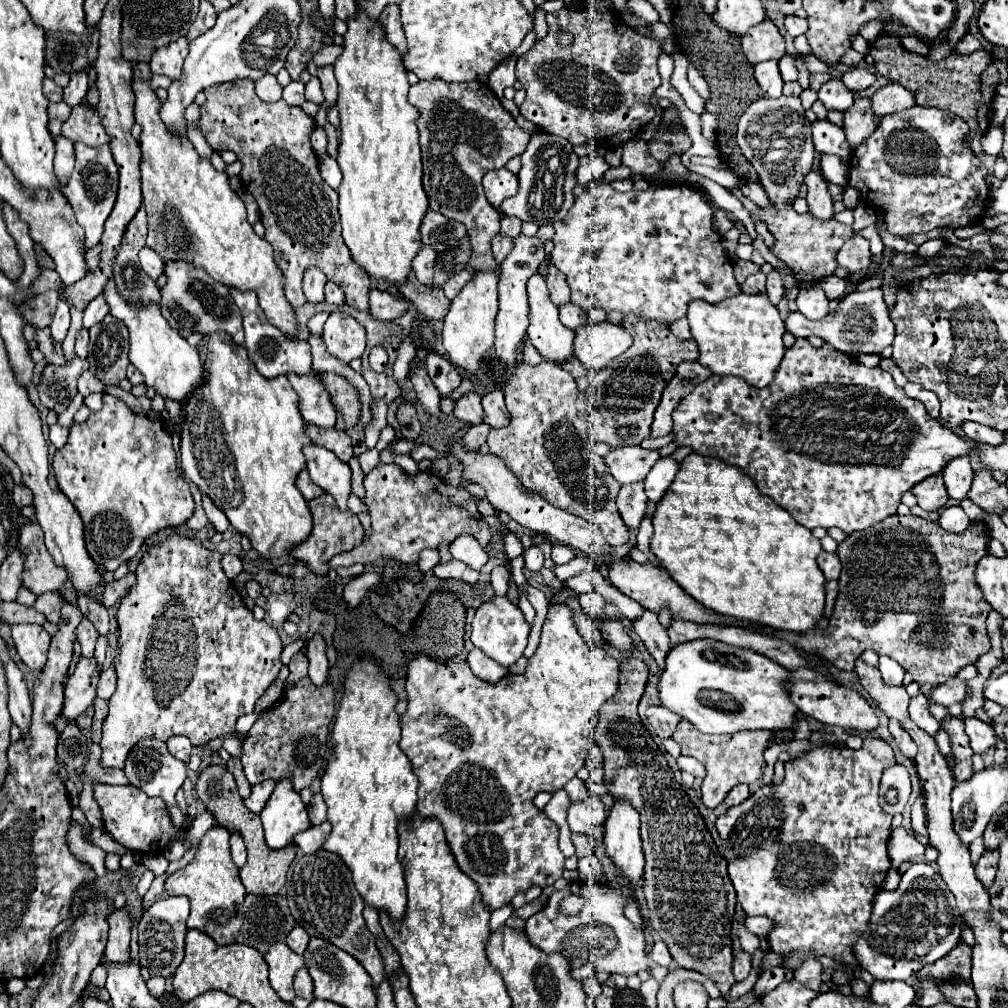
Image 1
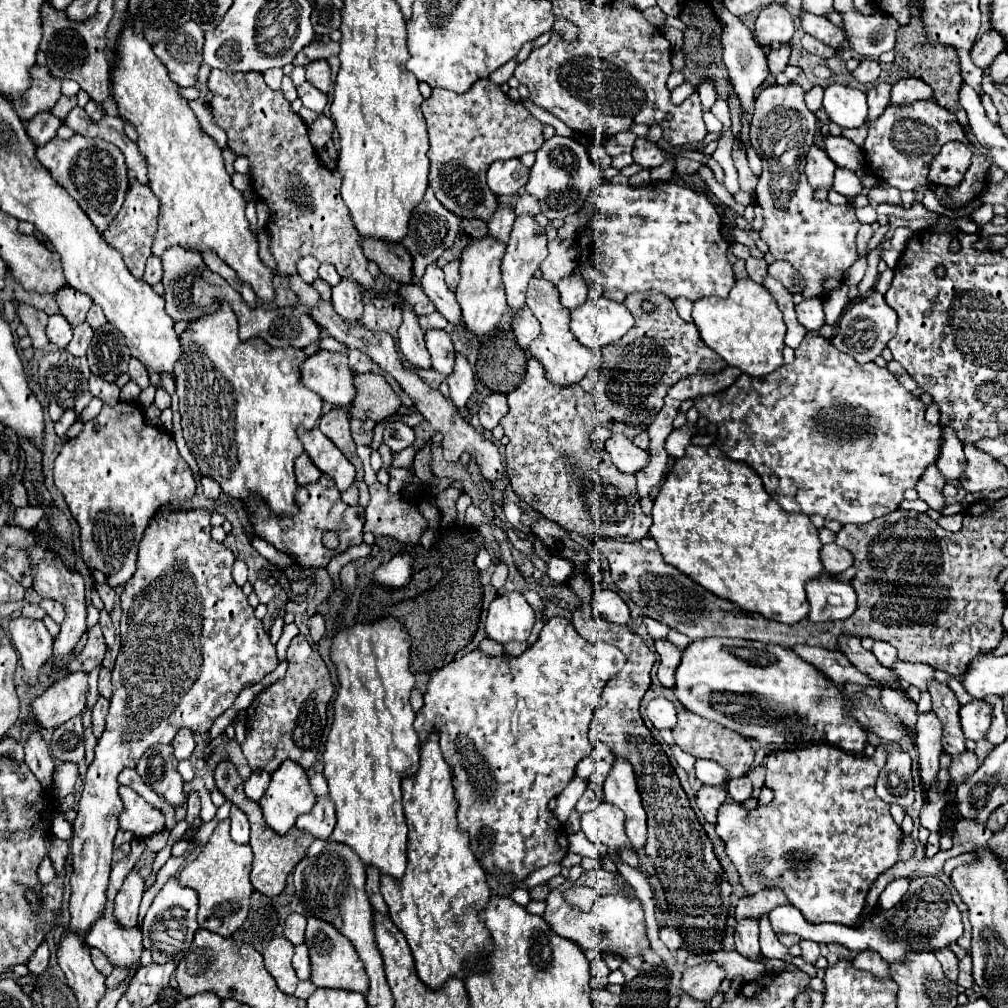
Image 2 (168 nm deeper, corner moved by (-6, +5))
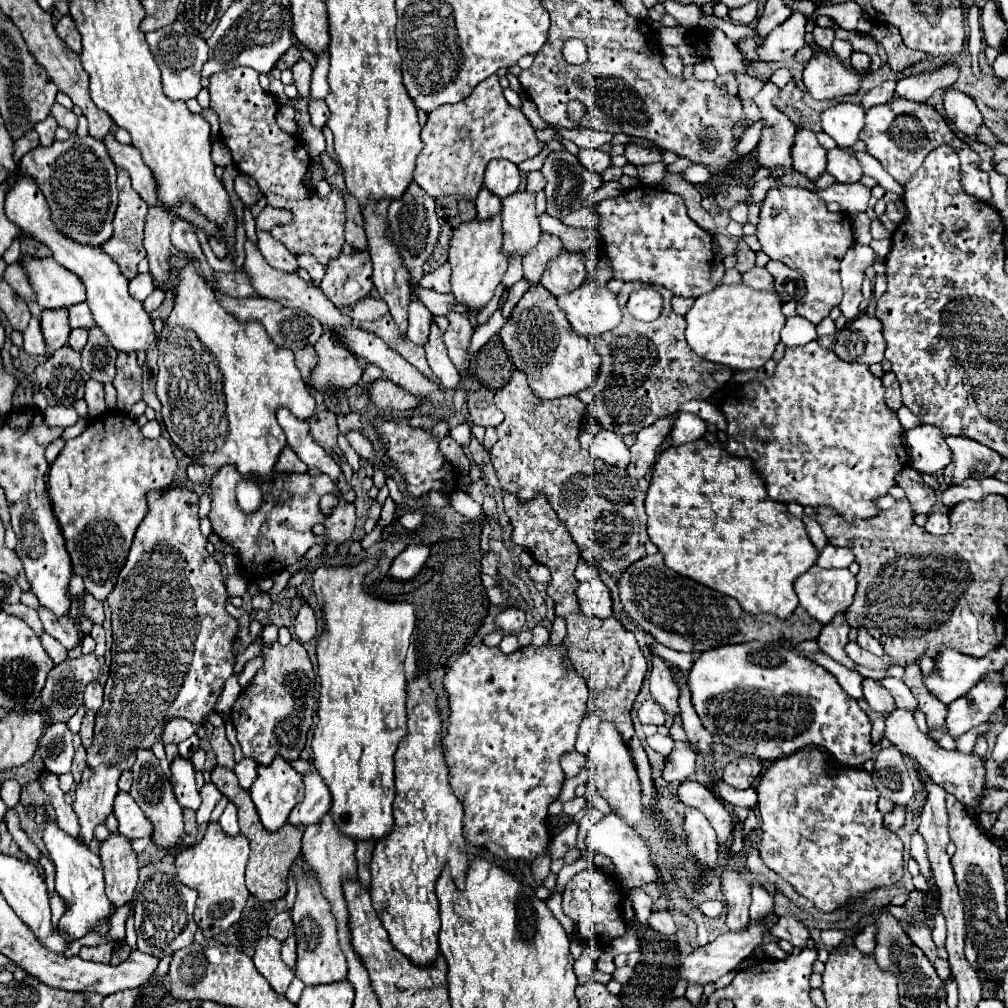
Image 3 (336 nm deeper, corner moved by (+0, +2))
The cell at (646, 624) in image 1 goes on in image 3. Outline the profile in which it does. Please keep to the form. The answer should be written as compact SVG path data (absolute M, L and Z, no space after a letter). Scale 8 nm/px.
M660 657L652 659L650 693L666 713L670 713L672 717L676 717L680 713L680 709L678 709L678 687L676 687L670 671L666 669L666 665L662 663Z

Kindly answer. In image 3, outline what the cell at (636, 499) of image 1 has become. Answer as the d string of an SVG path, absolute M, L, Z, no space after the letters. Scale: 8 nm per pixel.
M662 417L658 423L654 423L652 427L644 427L636 437L636 443L630 447L632 459L630 459L630 467L626 467L630 477L646 477L652 469L652 465L658 459L658 451L662 441L666 439L666 435L672 429L672 417Z

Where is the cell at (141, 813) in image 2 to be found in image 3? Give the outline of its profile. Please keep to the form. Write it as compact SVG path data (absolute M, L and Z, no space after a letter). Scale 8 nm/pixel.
M118 793L114 801L114 815L118 819L118 831L126 835L128 839L138 839L138 837L150 837L152 835L152 825L140 813L140 807L136 801L130 797L130 793Z

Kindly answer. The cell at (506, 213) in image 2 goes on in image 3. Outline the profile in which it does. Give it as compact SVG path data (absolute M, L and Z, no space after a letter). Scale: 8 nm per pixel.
M482 185L482 191L476 197L476 209L478 209L478 219L490 219L502 211L502 201L500 201L500 197L490 193Z

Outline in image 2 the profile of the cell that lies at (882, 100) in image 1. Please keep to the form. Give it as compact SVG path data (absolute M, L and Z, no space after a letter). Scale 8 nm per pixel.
M914 76L898 80L890 92L890 104L912 104L928 98L932 98L932 88L924 80Z

